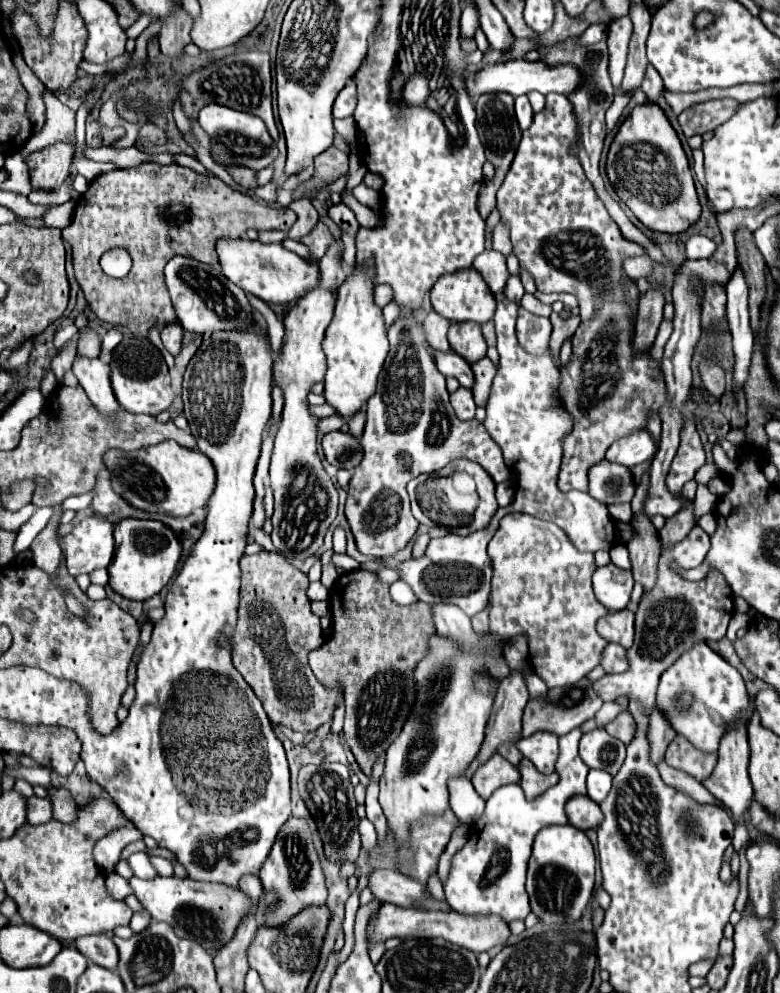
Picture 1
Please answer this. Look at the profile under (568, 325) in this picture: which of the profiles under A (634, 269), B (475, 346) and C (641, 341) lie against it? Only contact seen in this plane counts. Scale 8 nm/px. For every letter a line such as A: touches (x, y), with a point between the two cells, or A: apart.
A: apart
B: apart
C: apart

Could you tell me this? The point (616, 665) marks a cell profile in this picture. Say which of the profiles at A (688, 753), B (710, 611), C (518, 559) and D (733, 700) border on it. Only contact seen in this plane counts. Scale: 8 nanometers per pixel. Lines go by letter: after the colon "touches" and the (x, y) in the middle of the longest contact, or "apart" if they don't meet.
A: apart
B: touches (621, 672)
C: touches (601, 653)
D: apart

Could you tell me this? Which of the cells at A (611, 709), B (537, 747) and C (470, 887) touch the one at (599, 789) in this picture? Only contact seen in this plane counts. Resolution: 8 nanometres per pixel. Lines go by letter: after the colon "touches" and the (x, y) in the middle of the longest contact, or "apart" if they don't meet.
A: apart
B: apart
C: touches (586, 780)

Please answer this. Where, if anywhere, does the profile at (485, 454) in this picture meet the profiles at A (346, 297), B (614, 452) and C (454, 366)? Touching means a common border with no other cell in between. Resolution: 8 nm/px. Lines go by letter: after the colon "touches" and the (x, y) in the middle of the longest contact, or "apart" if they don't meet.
A: touches (381, 369)
B: apart
C: touches (437, 365)

